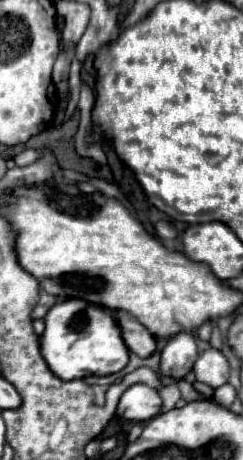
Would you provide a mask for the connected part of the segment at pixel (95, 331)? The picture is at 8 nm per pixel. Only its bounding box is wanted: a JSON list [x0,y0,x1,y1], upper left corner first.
[41,300,129,380]

